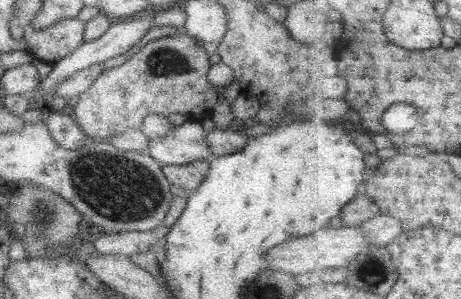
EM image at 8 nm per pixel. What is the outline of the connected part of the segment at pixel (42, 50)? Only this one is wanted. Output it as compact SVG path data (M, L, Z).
M76 18L60 19L40 31L24 36L27 52L34 57L54 64L84 44L85 23Z

